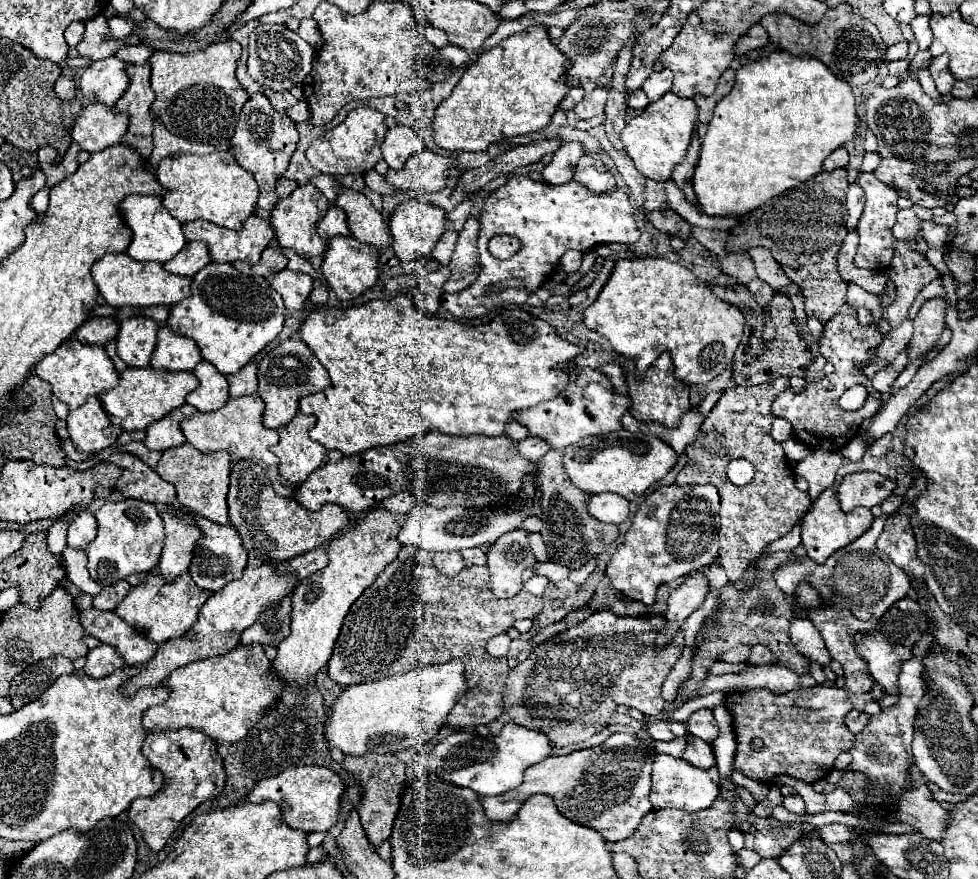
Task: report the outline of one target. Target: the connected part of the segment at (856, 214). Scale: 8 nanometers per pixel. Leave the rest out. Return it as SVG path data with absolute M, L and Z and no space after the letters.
M858 180L850 182L848 196L846 196L846 206L848 206L848 230L852 230L858 224L862 208L864 208L864 190L860 188Z

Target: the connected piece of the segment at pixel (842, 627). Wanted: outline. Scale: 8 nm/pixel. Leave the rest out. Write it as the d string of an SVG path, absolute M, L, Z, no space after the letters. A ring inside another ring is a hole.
M886 514L878 516L872 528L868 530L868 534L864 534L864 538L858 538L856 542L852 542L852 546L844 546L844 550L836 550L836 554L832 554L832 558L828 558L828 562L824 564L816 564L810 558L802 558L796 562L788 562L788 566L782 566L774 574L778 588L790 598L796 598L796 590L802 582L808 582L820 594L822 602L820 606L808 608L808 618L816 626L816 630L822 634L830 656L844 666L846 686L854 694L864 694L874 684L874 678L870 676L864 660L856 652L856 646L852 640L854 630L872 632L878 618L894 602L902 600L910 592L910 578L904 574L904 570L900 570L890 558L882 556L880 550L876 550L876 538L882 532L884 522L886 522ZM854 610L872 612L872 618L858 620L852 614Z

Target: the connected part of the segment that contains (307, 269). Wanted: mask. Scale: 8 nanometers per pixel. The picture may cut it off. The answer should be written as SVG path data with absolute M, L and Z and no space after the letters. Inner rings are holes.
M276 242L276 245L282 249L282 252L284 253L284 255L288 258L288 260L290 261L290 263L287 264L287 268L289 270L295 271L295 272L304 272L309 274L310 276L312 276L312 279L314 281L316 281L317 279L317 273L315 271L315 269L312 267L312 265L309 263L308 260L300 257L298 254L296 254L296 252L292 249L287 249L287 248L282 248L281 246L279 246L279 244Z

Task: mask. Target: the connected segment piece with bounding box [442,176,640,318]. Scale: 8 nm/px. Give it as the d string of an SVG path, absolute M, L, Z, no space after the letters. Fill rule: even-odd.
M514 176L508 180L508 184L504 184L492 196L488 196L482 206L480 238L478 238L478 252L480 252L480 266L482 266L480 276L472 286L460 292L442 294L442 306L458 318L476 318L490 312L492 308L506 306L506 304L520 306L528 298L526 290L506 288L506 290L492 292L490 286L516 276L528 280L530 288L540 288L540 284L552 274L552 270L556 270L558 260L566 250L572 248L572 250L588 252L590 248L608 242L620 242L630 246L638 238L640 238L640 230L634 222L630 200L624 192L614 190L614 194L594 196L588 190L584 190L584 186L580 186L578 182L568 182L564 186L550 186L544 182L532 182L526 176ZM500 234L520 238L522 244L528 244L524 252L520 252L522 258L518 258L520 254L514 254L508 260L496 260L490 254L488 242Z

